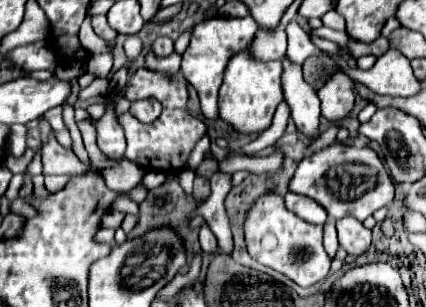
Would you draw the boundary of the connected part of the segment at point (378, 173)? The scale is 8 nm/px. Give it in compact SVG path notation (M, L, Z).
M335 142L319 152L307 154L299 162L289 190L299 192L303 196L311 196L329 212L333 220L351 214L363 222L367 216L391 204L395 198L393 178L389 176L377 152L369 146L349 146L341 142Z

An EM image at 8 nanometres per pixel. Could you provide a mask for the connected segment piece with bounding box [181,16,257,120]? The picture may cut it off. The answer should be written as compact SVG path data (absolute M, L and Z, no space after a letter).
M215 16L215 18L207 18L199 22L197 26L193 26L191 42L183 54L181 74L185 76L187 82L191 82L197 88L199 98L201 98L201 112L205 118L209 120L217 118L217 92L223 80L225 66L235 52L241 52L253 40L255 32L257 32L257 24L255 20L251 20L251 16L245 16L245 18Z

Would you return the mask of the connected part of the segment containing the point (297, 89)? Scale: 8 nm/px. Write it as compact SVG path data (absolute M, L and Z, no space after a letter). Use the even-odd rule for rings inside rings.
M287 56L281 60L283 74L281 74L281 88L283 98L291 110L291 118L297 124L297 130L305 136L319 134L319 98L313 86L305 80L301 64L291 62Z

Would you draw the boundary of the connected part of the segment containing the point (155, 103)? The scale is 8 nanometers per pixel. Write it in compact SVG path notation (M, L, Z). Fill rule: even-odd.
M155 98L137 100L131 104L131 112L133 112L133 116L137 116L143 122L151 122L161 114L161 102Z

